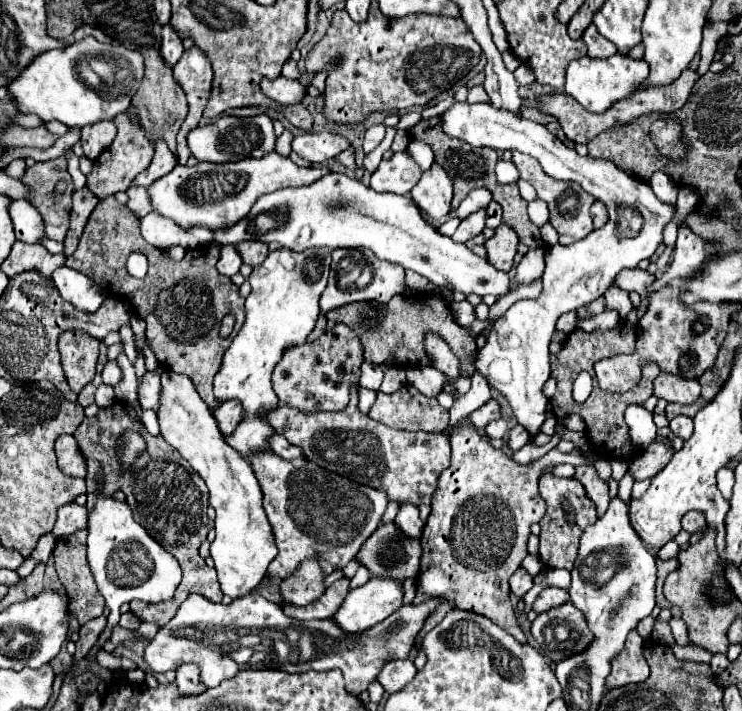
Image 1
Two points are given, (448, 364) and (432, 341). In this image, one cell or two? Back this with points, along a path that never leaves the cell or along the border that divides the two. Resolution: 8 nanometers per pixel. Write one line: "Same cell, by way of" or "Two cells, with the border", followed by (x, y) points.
Same cell, by way of (439, 351)

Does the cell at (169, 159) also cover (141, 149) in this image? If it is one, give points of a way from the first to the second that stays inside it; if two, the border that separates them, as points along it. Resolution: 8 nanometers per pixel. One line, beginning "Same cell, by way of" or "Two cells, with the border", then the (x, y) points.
Two cells, with the border (131, 186), (133, 179), (150, 165), (154, 155), (155, 144)

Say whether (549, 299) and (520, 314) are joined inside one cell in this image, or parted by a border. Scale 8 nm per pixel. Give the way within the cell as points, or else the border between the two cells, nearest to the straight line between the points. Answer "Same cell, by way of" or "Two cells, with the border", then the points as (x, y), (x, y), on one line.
Same cell, by way of (547, 315)

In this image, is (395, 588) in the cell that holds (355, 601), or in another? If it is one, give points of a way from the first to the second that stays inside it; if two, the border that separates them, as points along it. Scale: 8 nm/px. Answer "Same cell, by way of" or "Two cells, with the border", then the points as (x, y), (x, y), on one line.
Same cell, by way of (356, 602)

